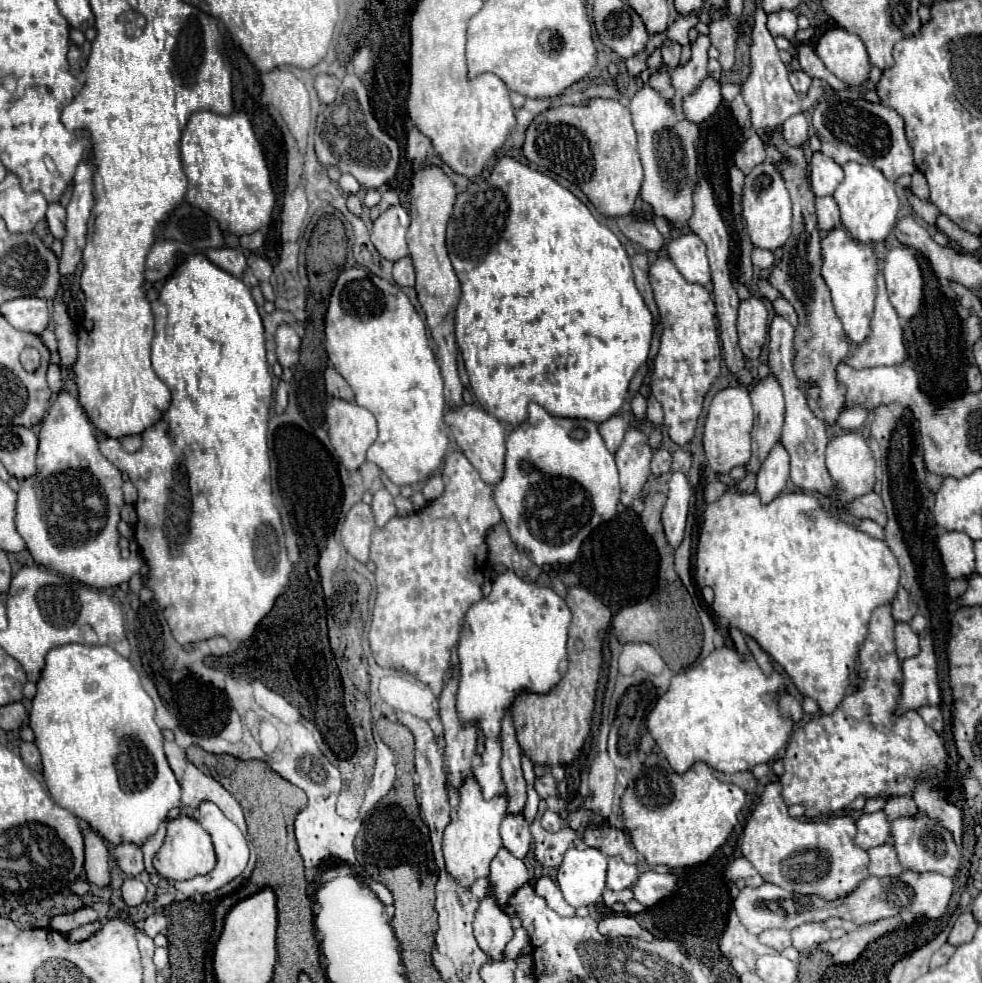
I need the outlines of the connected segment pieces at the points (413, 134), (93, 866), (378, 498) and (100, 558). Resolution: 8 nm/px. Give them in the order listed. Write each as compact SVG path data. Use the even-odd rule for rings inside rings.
M413 128L409 132L409 140L407 140L407 158L409 160L417 160L417 162L423 162L425 156L431 152L431 142L429 138L425 138L417 128Z
M81 830L85 842L85 872L87 880L99 888L111 884L109 848L105 838L95 830Z
M381 488L373 494L371 508L373 508L373 514L375 514L375 524L377 526L385 526L385 522L397 514L395 504L393 504L393 496L385 488Z
M63 390L51 404L47 418L41 422L39 430L39 452L37 452L37 474L23 480L17 492L17 532L23 536L27 550L33 560L55 572L67 574L93 588L111 588L127 582L139 572L141 560L125 560L119 554L119 512L123 508L123 478L119 468L115 468L99 450L93 436L93 426L89 424L77 398ZM49 528L57 528L53 536Z

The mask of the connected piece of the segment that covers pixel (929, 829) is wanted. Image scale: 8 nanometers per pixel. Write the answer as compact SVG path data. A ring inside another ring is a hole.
M923 814L913 820L899 818L891 824L891 834L893 834L893 844L897 844L895 852L903 870L911 870L917 874L939 872L943 876L955 876L961 854L953 842L953 836L945 828L937 826L937 822L929 822L929 818L925 818Z

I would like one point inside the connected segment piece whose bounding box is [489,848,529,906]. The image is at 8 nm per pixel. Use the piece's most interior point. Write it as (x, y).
(507, 872)

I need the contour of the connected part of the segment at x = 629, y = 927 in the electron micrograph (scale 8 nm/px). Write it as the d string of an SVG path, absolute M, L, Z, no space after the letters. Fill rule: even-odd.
M613 914L613 916L607 916L599 922L599 930L601 934L605 936L633 936L633 938L639 938L639 940L645 940L645 942L651 942L653 940L653 934L643 930L637 920L629 914Z

